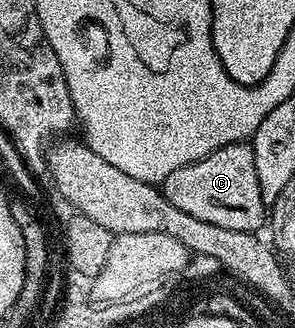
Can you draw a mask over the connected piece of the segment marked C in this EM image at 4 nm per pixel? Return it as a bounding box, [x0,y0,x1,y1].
[162,141,266,233]

